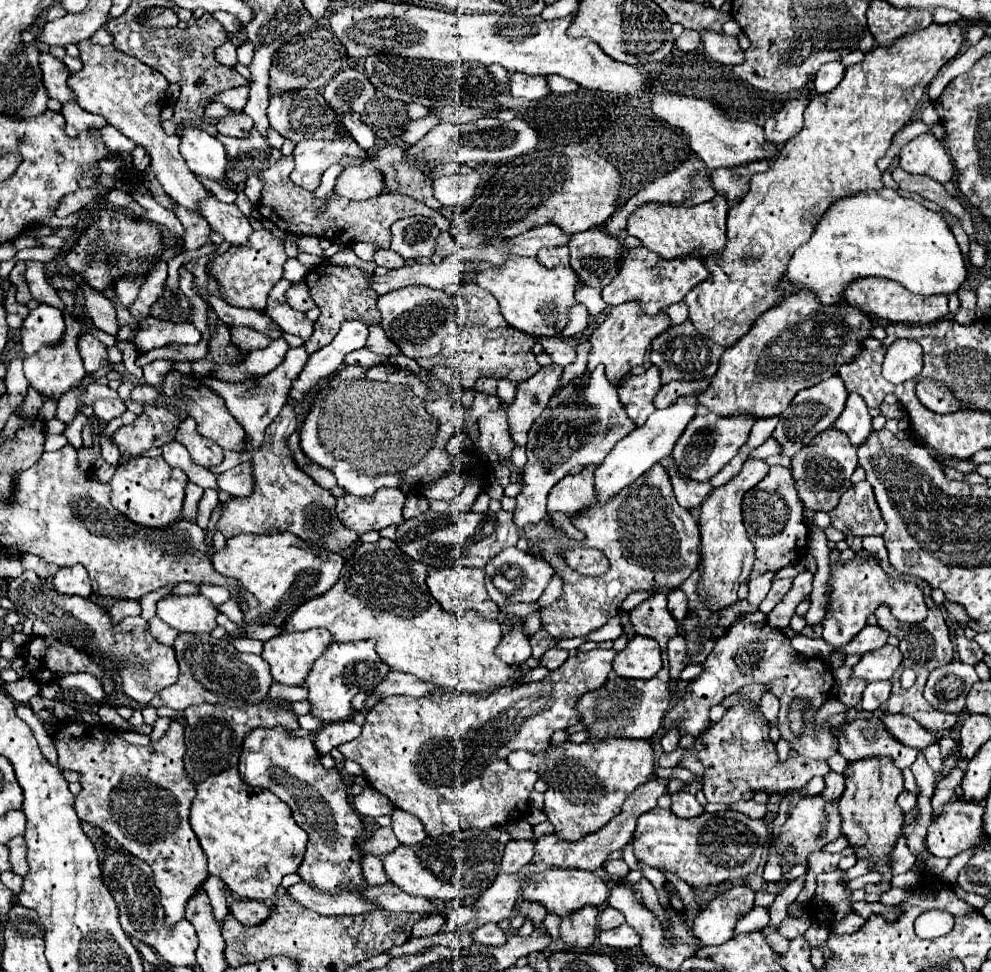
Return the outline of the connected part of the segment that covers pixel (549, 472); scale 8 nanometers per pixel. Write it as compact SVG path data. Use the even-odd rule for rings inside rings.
M601 365L589 375L587 387L581 385L583 379L577 377L557 397L551 397L549 405L529 431L523 489L517 495L515 509L515 525L519 525L519 529L525 529L531 523L539 523L547 517L547 495L553 485L569 475L571 467L603 463L617 441L637 429L637 425L627 417L625 409L621 409L617 387L607 381Z

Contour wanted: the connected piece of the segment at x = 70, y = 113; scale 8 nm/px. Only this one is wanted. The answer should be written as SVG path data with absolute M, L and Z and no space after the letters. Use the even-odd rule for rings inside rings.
M69 103L69 105L63 105L63 117L67 121L67 127L65 127L65 133L69 137L77 137L81 135L83 131L87 131L91 125L95 125L97 129L105 127L107 121L105 117L97 117L93 113L87 113L85 109L81 109L77 103Z

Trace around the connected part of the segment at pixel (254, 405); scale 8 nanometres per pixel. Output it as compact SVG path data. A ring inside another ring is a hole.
M293 347L289 349L285 361L273 369L269 375L261 377L259 381L243 381L243 383L225 383L219 381L215 377L207 377L203 383L217 395L221 395L225 399L225 405L229 409L229 413L239 421L239 425L245 429L245 433L249 433L249 439L253 441L251 445L257 449L263 443L265 437L265 429L273 423L273 419L277 417L277 413L281 411L281 407L287 403L287 393L291 383L297 379L297 373L301 373L301 369L305 367L309 359L309 353L305 351L305 347Z

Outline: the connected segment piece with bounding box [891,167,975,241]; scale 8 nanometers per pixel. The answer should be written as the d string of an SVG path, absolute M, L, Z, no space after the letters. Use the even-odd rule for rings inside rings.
M897 167L891 171L891 175L893 175L893 179L897 181L897 185L899 185L903 191L917 193L917 195L921 195L923 199L935 201L935 203L941 205L945 211L949 211L951 215L955 215L955 217L961 221L963 231L969 235L969 239L975 241L973 221L971 221L969 211L967 211L955 197L951 197L939 181L933 181L931 177L925 177L925 175L911 175L911 173L905 173L903 169L897 169Z

